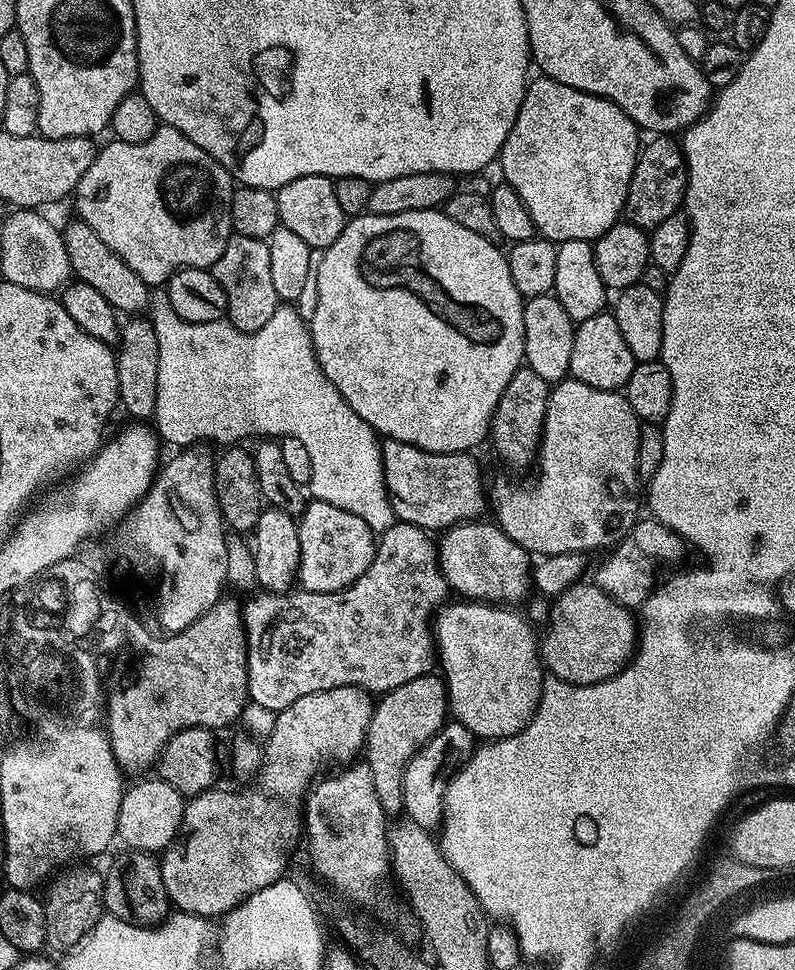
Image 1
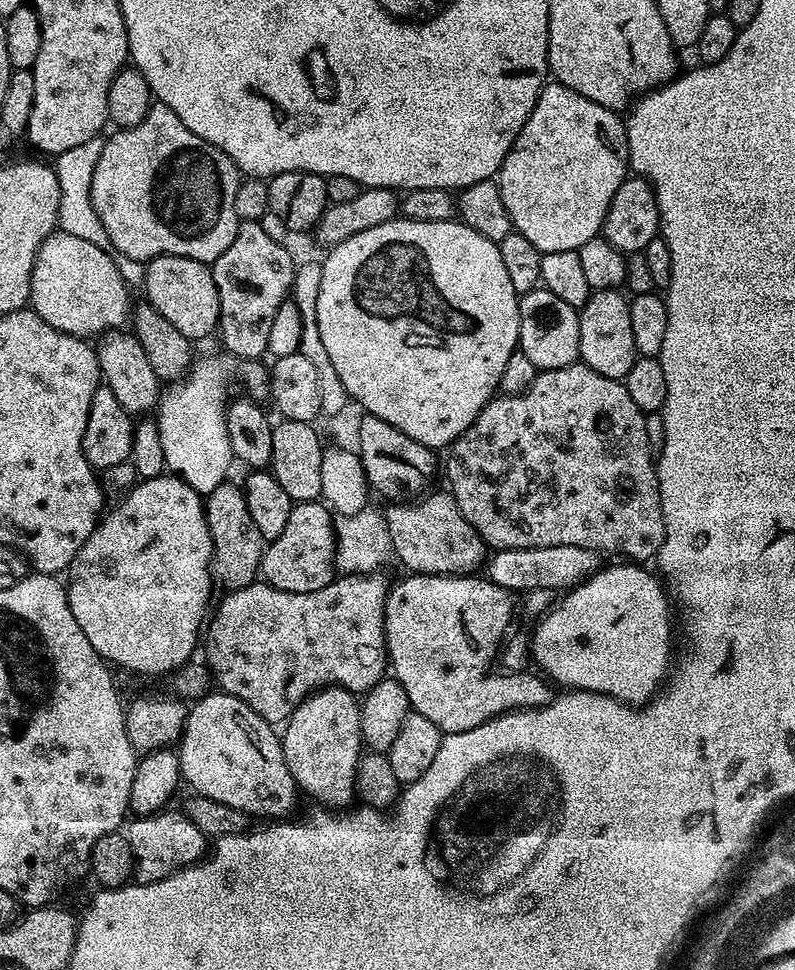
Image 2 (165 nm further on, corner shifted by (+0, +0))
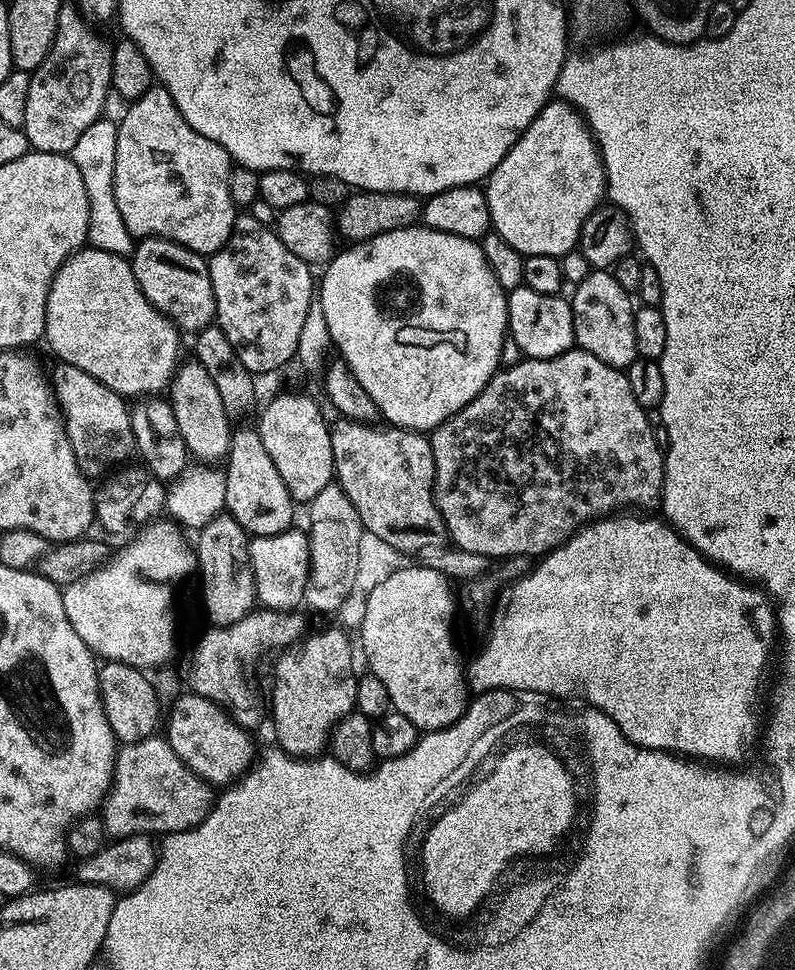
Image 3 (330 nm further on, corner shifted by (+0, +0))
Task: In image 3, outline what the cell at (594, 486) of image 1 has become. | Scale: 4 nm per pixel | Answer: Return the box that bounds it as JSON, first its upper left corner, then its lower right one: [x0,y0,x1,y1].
[430,347,664,558]

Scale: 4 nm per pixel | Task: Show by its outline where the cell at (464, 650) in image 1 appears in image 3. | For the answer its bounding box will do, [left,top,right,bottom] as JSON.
[358,566,470,732]

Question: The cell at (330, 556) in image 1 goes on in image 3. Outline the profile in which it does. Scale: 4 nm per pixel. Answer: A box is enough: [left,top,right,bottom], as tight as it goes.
[248,530,311,610]

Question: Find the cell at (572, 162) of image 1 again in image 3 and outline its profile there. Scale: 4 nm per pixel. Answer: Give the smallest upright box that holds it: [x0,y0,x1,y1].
[486,98,606,257]

